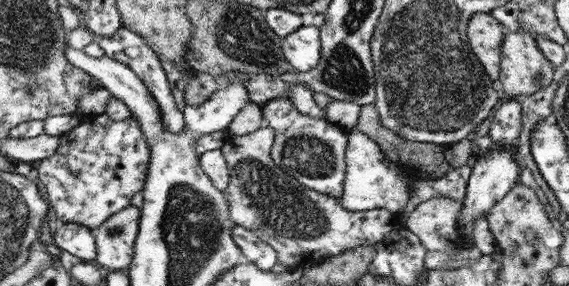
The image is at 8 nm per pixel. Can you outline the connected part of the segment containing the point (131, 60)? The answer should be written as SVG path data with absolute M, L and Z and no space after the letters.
M121 28L107 38L98 38L97 43L103 48L109 58L129 67L143 81L143 84L157 99L159 118L162 118L166 129L173 134L182 133L183 114L175 106L175 100L173 100L171 88L169 88L169 80L165 76L165 70L163 70L163 66L159 62L158 55L155 54L154 47L143 38L143 35L129 29Z

